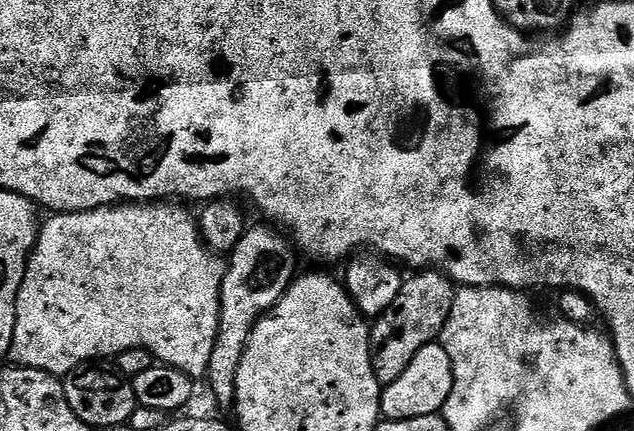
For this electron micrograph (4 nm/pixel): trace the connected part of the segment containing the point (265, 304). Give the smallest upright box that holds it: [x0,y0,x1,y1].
[206,226,298,408]

